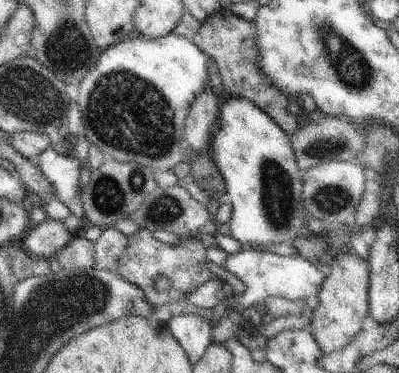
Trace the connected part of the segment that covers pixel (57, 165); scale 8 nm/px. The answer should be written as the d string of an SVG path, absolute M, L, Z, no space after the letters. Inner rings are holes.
M54 140L39 155L35 164L43 171L44 175L51 181L55 198L58 198L70 213L85 217L85 209L82 201L82 185L80 184L80 161L74 153L64 155L56 153L52 148Z

